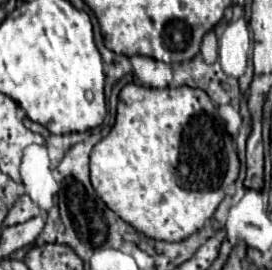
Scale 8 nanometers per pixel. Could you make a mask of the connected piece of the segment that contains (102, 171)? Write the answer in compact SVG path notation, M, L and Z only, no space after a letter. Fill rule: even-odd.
M129 83L121 89L119 93L119 103L117 103L117 119L113 129L109 131L109 135L105 139L101 139L93 151L91 151L91 183L93 189L97 191L97 195L105 201L105 205L115 211L125 223L129 223L131 227L135 227L137 231L145 233L151 239L159 239L159 241L183 241L189 235L197 233L215 213L215 209L219 207L219 203L225 199L225 187L233 185L235 179L239 175L239 159L237 159L237 151L235 151L235 143L233 137L227 133L223 119L219 117L217 109L213 107L211 99L207 97L205 91L201 89L193 89L193 87L165 87L165 89L151 89L151 87L141 87L135 83Z

